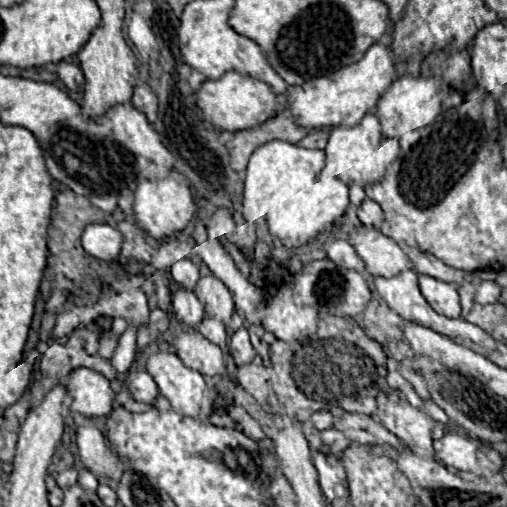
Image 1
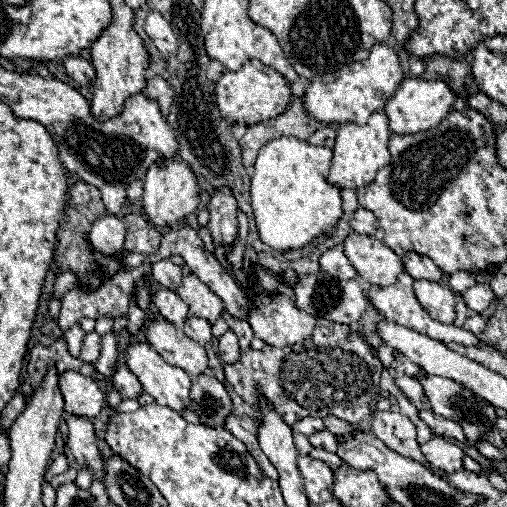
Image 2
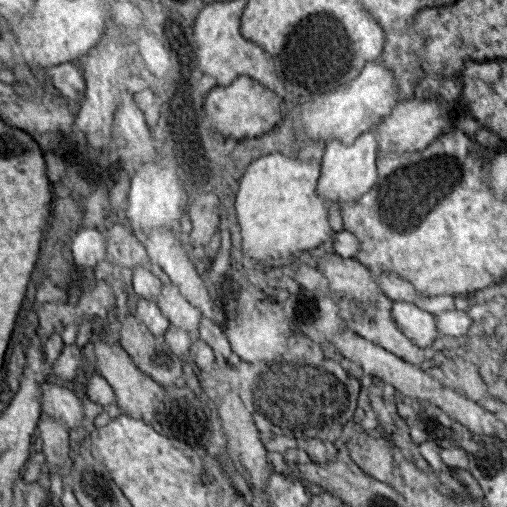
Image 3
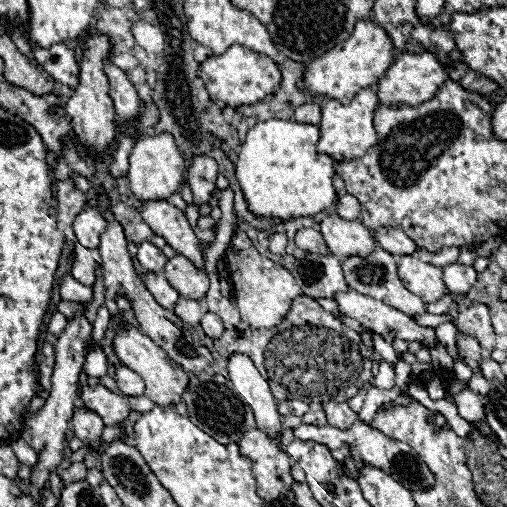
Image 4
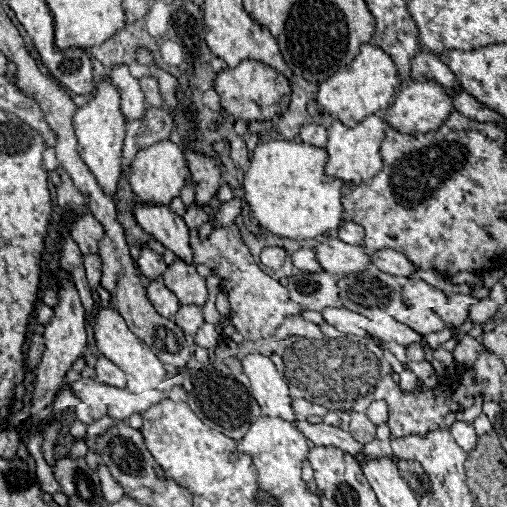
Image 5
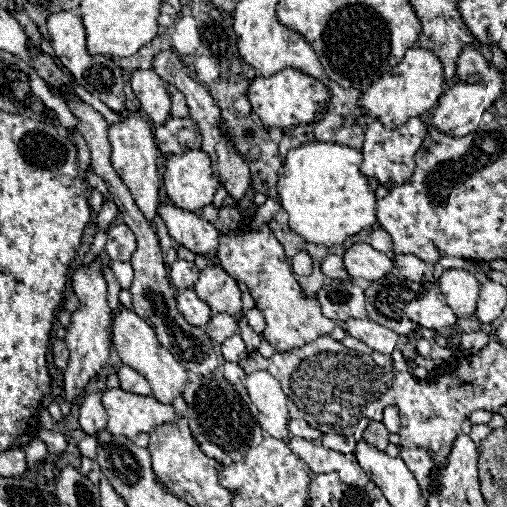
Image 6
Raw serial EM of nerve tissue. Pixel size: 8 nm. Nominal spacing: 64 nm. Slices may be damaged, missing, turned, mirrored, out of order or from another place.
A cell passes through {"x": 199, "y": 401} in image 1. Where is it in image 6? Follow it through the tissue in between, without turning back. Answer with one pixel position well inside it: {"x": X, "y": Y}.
{"x": 136, "y": 342}

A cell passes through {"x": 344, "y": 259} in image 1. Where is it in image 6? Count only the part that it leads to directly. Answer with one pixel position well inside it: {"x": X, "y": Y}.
{"x": 333, "y": 267}

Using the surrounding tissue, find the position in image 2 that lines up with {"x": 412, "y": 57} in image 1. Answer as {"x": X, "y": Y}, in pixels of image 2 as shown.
{"x": 414, "y": 64}

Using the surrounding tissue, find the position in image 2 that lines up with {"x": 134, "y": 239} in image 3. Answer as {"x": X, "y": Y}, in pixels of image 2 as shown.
{"x": 151, "y": 226}

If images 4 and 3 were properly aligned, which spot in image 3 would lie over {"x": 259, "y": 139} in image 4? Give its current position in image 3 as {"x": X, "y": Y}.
{"x": 261, "y": 171}

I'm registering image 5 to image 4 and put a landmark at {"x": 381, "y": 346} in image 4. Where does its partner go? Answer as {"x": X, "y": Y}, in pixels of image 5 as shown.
{"x": 402, "y": 362}

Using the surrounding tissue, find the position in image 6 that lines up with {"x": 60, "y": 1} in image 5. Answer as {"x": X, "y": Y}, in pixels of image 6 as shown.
{"x": 87, "y": 11}

